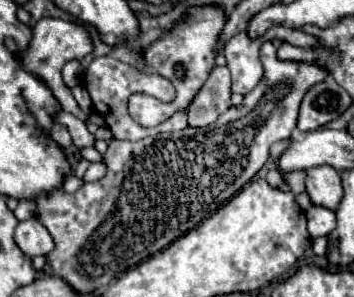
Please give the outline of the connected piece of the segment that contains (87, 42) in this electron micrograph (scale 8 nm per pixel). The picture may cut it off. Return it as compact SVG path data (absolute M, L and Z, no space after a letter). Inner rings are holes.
M42 18L38 20L38 24L34 26L32 30L32 42L30 42L30 48L28 52L24 54L22 58L22 64L28 72L36 74L38 78L42 78L54 92L54 96L58 98L58 102L62 104L64 112L70 112L83 122L88 121L95 123L98 127L105 125L104 119L98 113L91 113L90 115L83 113L78 106L78 102L74 100L70 88L64 84L62 80L62 66L70 60L82 60L86 54L90 54L94 50L94 42L92 42L92 36L90 36L90 30L86 24L80 24L80 22L68 22L68 20L60 20L60 18Z

